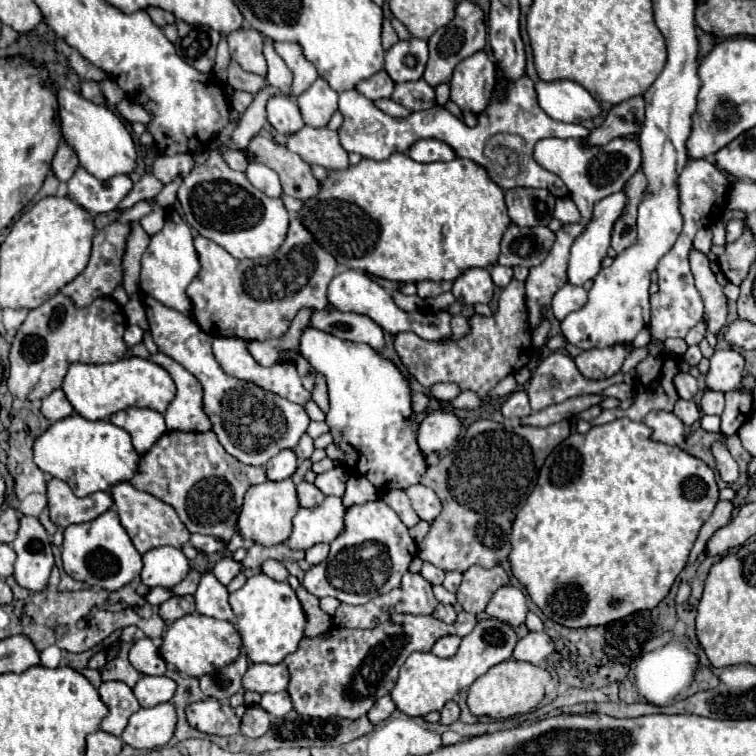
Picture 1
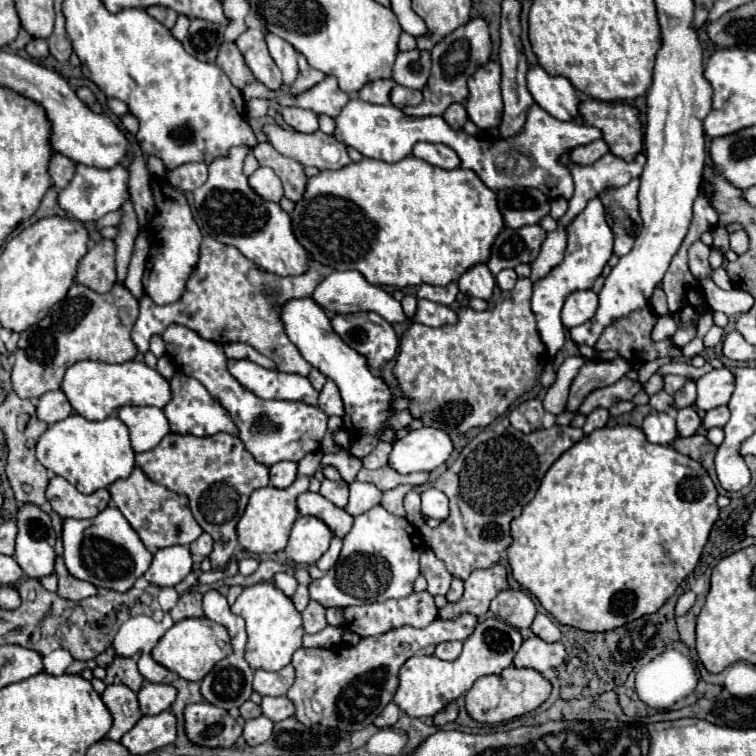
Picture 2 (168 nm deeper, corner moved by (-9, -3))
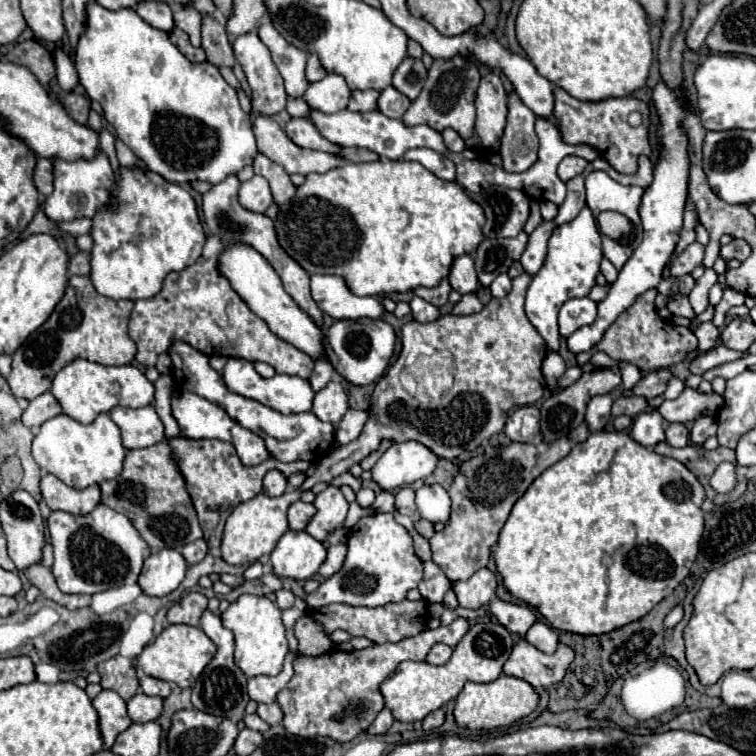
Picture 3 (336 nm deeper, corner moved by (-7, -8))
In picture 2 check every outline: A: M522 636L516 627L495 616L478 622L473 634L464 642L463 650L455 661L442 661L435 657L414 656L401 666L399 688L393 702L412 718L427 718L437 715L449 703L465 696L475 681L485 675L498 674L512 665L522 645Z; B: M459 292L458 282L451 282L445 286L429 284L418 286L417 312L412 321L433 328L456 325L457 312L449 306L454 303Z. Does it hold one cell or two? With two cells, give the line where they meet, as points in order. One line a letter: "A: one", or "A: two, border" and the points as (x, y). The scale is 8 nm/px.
A: one
B: two, border (418, 299), (426, 298), (448, 306)

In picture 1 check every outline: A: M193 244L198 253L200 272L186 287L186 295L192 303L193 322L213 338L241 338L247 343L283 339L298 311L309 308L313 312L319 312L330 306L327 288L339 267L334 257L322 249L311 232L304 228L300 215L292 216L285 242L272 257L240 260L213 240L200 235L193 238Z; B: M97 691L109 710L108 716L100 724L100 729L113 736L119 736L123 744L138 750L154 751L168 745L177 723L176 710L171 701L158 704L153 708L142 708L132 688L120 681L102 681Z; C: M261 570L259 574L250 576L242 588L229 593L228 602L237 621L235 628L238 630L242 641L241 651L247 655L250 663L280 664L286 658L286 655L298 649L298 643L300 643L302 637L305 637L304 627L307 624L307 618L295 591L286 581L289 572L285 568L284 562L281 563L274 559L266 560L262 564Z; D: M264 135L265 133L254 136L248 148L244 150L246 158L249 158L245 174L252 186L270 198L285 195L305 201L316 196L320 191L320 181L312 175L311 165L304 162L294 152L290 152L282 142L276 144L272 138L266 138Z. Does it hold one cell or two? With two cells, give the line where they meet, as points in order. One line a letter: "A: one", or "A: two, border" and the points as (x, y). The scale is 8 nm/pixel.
A: one
B: two, border (140, 706), (127, 720), (119, 737)
C: two, border (261, 572), (263, 571), (273, 579), (285, 581)
D: two, border (249, 163), (254, 161), (267, 165), (278, 177), (283, 194)

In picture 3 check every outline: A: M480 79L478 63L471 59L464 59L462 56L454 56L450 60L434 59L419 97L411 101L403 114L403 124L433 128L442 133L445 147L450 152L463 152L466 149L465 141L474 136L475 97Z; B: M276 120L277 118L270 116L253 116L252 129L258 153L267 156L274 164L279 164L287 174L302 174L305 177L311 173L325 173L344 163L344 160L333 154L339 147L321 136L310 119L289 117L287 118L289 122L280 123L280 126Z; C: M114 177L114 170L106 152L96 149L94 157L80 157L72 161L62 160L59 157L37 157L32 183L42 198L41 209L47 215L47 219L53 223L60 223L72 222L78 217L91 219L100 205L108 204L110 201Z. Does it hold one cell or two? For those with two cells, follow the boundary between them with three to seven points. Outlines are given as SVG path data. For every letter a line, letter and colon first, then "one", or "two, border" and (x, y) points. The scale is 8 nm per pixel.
A: two, border (442, 133), (447, 127), (450, 127), (464, 141)
B: two, border (283, 124), (284, 133), (300, 147), (327, 151), (332, 154)
C: two, border (50, 158), (53, 169), (53, 187), (50, 193), (42, 198)

